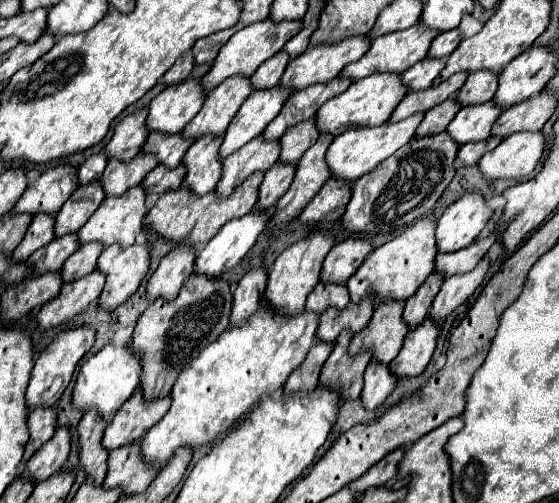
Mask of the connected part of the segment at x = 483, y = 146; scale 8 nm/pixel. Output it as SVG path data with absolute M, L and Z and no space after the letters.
M488 138L488 140L482 140L482 142L470 142L470 144L464 144L460 146L458 150L458 160L464 164L464 166L476 166L478 160L494 150L494 146L500 142L502 138Z

